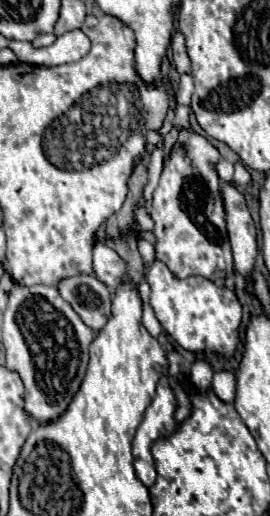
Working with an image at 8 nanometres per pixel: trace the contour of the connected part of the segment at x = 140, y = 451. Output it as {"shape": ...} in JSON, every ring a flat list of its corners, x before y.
{"shape":[[160,377,158,385,156,385,156,395,154,395,152,403,146,407,144,419,138,425,136,435,132,439,134,471,146,487,152,487,152,483,156,481,156,469,154,469,150,445,160,437,170,435,176,429,174,411,176,411,174,391,168,383,168,377]]}

